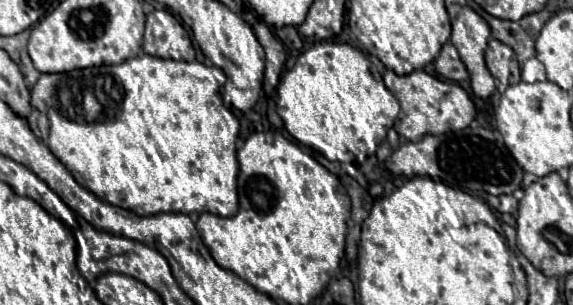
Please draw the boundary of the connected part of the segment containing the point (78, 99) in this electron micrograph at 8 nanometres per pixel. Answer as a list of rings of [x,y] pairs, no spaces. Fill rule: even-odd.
[[[139,55],[127,59],[123,65],[101,65],[69,73],[43,73],[37,83],[49,83],[49,85],[31,87],[30,97],[33,107],[39,111],[37,125],[40,137],[46,140],[49,135],[47,147],[51,149],[51,153],[55,153],[59,161],[63,161],[63,165],[73,173],[75,181],[93,191],[99,199],[117,205],[121,209],[129,209],[135,215],[155,215],[169,211],[173,213],[207,211],[219,217],[229,217],[239,211],[237,203],[239,163],[236,142],[239,138],[240,124],[235,115],[223,104],[217,81],[220,85],[226,81],[226,75],[217,67],[213,67],[211,73],[207,65],[198,61],[189,63],[189,61]],[[85,91],[93,91],[99,103],[103,105],[103,111],[95,121],[85,119],[83,111]]]

